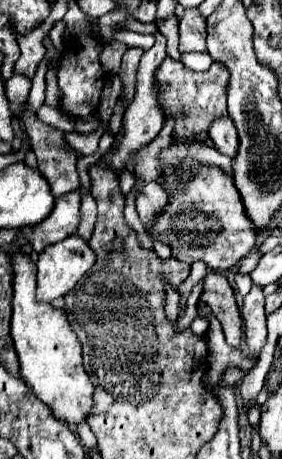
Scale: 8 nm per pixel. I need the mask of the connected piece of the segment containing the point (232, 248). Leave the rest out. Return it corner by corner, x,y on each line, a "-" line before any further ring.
199,165
193,169
191,179
179,185
177,191
169,191
163,183
169,203
151,225
151,233
157,241
171,247
171,255
177,261
195,263
203,261
211,271
227,271
235,267
253,247
257,233
245,215
243,201
235,189
231,175
213,165

